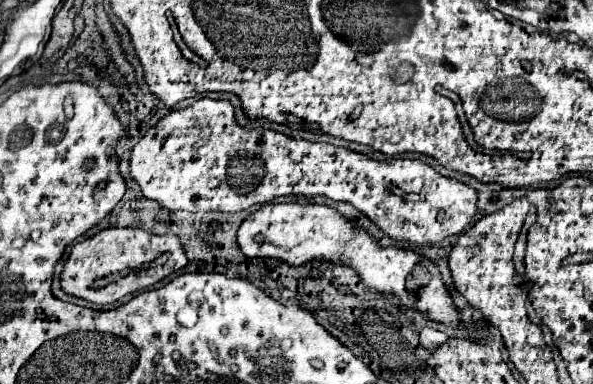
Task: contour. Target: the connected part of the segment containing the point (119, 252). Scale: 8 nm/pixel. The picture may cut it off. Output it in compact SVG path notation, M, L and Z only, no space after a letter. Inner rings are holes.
M110 227L72 247L62 273L62 289L68 295L106 305L122 299L128 293L156 285L170 273L186 267L186 263L188 259L176 235L154 235L142 229Z

